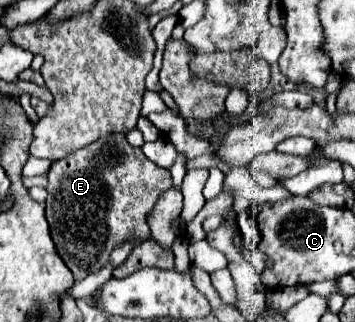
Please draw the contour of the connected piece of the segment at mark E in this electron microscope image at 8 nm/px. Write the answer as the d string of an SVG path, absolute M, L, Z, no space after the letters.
M109 134L91 142L89 146L71 152L69 156L55 160L49 170L49 186L47 186L47 208L45 216L51 228L53 242L57 246L59 256L63 258L65 266L73 272L75 282L83 280L87 274L93 274L101 266L107 264L111 250L123 242L123 238L149 238L149 226L145 222L147 212L153 208L157 196L171 188L171 174L165 168L155 166L149 158L145 158L141 148L127 144L125 134Z

